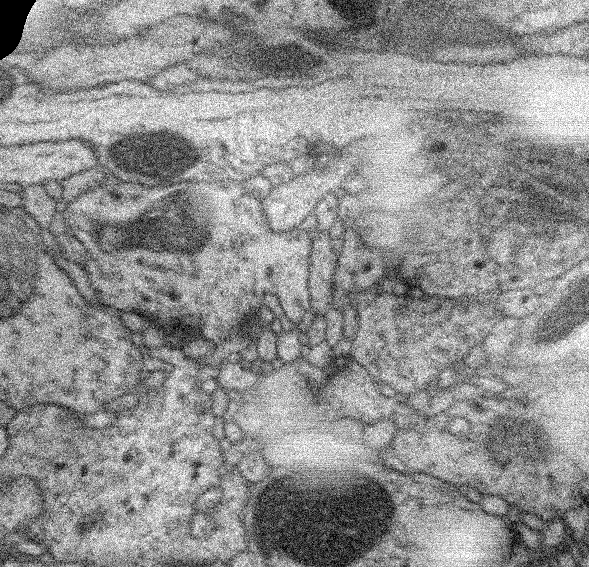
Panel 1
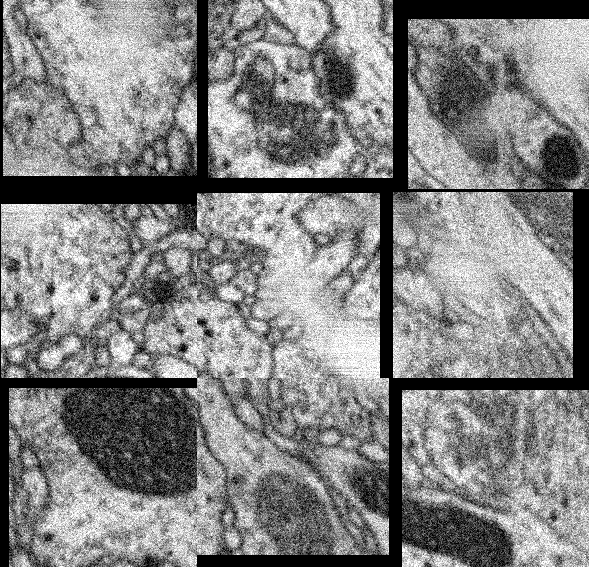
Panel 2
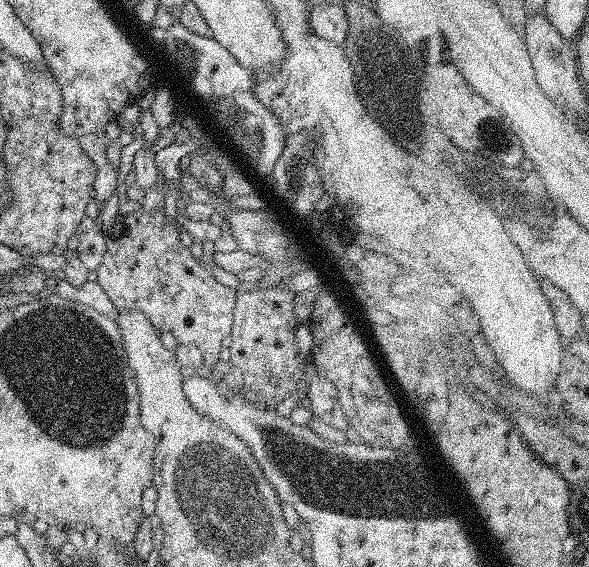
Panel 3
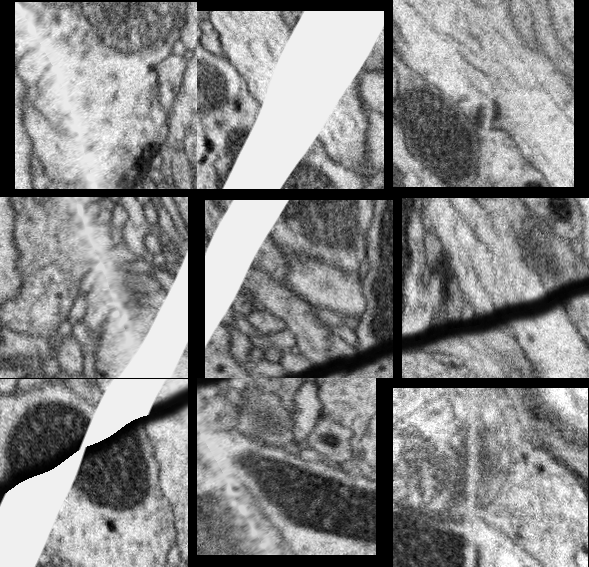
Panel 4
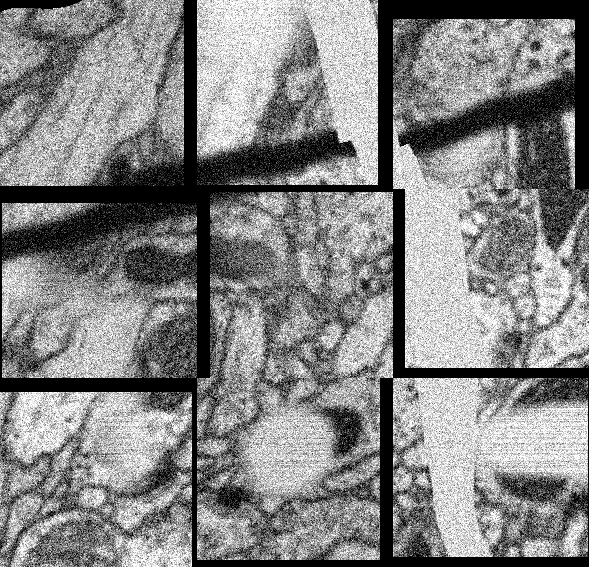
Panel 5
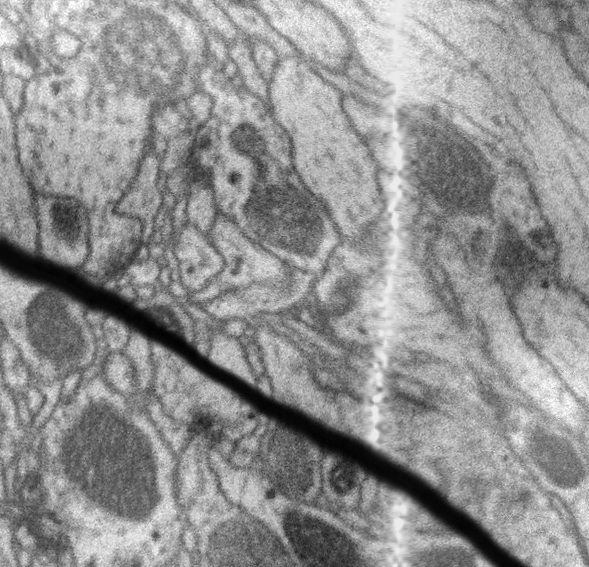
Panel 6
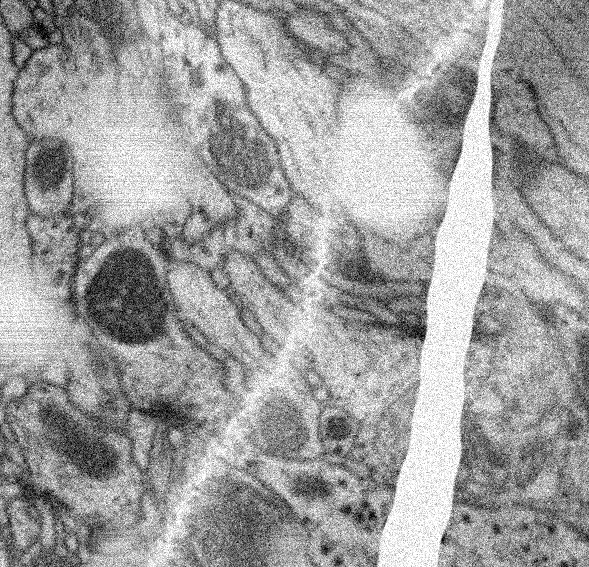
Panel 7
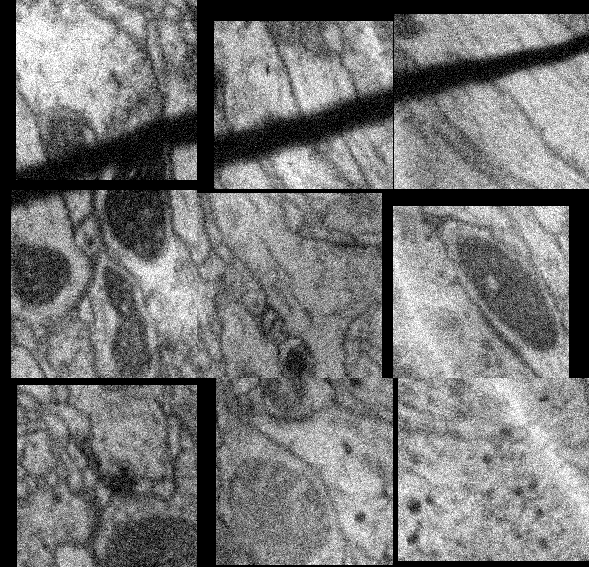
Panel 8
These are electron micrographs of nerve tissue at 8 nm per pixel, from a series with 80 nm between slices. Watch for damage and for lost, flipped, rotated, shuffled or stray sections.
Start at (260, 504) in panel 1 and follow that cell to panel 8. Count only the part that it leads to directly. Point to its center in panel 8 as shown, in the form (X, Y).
(129, 437)

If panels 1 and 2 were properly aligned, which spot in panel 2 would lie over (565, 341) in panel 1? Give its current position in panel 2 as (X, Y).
(410, 542)

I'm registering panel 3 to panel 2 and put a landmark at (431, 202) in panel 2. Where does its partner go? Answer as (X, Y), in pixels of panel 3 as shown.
(368, 228)

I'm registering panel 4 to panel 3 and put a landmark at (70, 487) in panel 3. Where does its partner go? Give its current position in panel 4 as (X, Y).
(100, 544)

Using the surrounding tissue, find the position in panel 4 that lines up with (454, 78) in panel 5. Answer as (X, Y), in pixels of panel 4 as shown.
(533, 491)

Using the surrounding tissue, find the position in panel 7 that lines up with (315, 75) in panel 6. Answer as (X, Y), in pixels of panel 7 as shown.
(253, 3)

